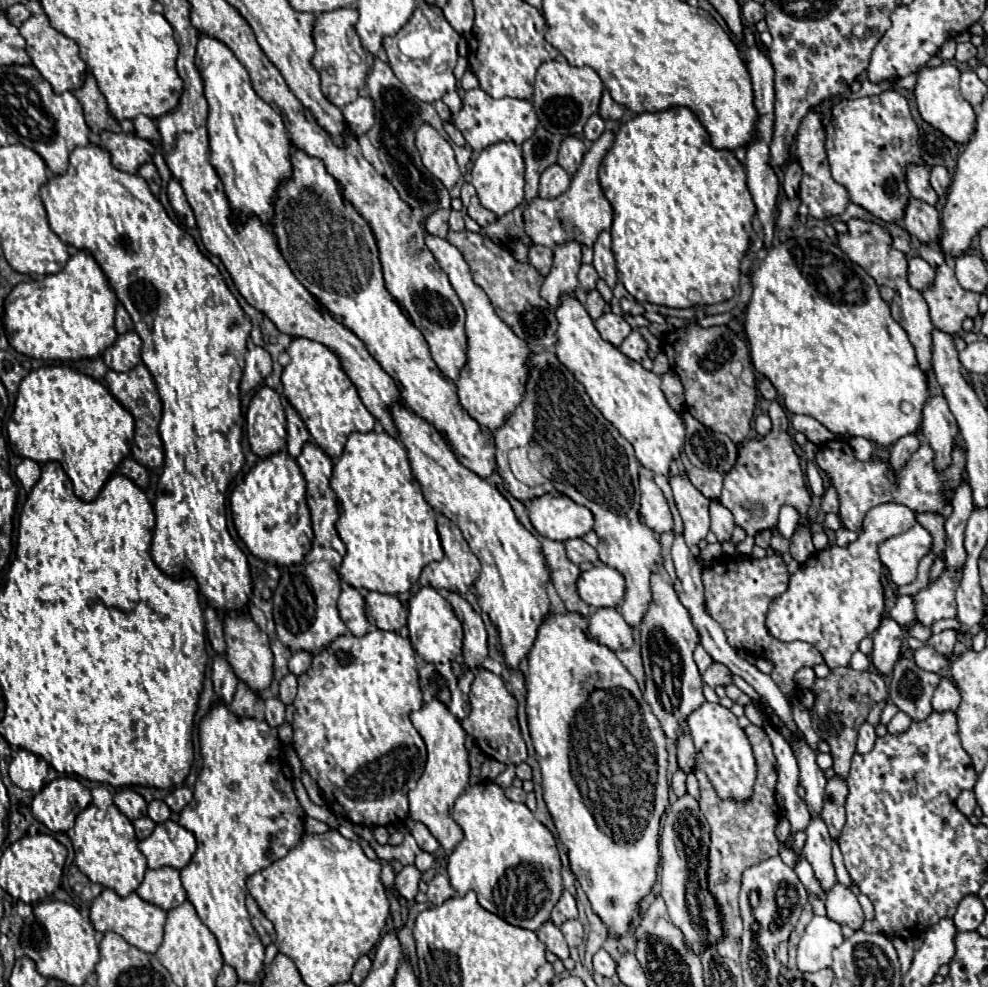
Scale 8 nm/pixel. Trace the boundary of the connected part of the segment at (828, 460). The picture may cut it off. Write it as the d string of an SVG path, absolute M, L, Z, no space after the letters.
M832 439L832 441L822 443L816 451L816 463L830 477L832 487L836 487L836 491L840 495L840 513L838 515L840 515L842 525L850 531L858 531L862 527L864 515L874 505L888 503L888 501L902 503L916 513L942 513L944 505L948 503L944 493L946 491L954 493L956 487L962 483L962 477L966 471L962 447L952 449L952 463L940 471L934 465L934 451L924 439L920 443L920 449L908 461L908 465L898 473L894 473L890 469L890 465L880 459L872 459L868 463L858 461L852 447L848 445L848 441L842 441L842 439Z

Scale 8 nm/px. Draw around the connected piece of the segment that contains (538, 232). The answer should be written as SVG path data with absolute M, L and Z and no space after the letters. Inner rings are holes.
M604 131L600 135L600 139L594 141L594 145L586 151L584 161L578 167L576 175L572 177L568 191L564 191L562 195L558 195L554 199L536 197L536 199L532 199L532 203L524 205L524 231L532 239L532 243L554 247L556 243L564 243L564 241L574 239L578 243L592 247L598 233L604 229L610 229L612 205L604 197L602 187L598 183L598 169L600 169L600 163L604 159L606 151L612 147L612 139L614 139L614 133Z

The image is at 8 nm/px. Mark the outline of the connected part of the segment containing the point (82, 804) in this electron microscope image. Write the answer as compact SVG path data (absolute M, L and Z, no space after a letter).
M74 777L50 781L32 801L34 817L50 831L68 831L76 815L92 803L90 791Z

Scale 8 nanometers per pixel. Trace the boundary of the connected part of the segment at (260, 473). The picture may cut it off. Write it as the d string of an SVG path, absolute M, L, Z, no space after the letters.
M288 453L262 459L230 497L234 527L248 551L276 565L296 565L312 549L312 523L306 503L306 479Z

